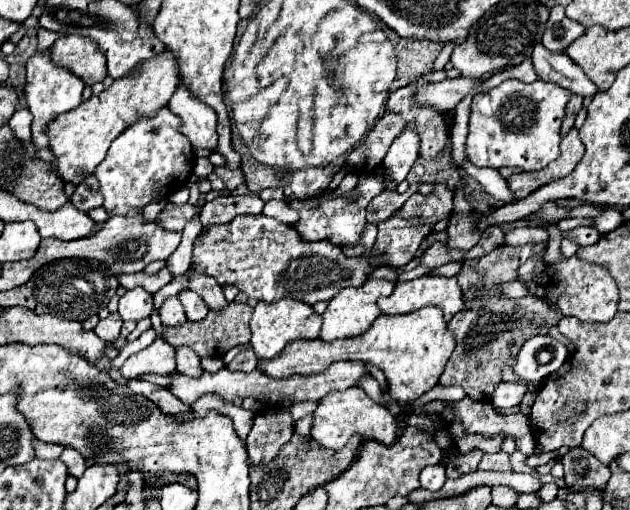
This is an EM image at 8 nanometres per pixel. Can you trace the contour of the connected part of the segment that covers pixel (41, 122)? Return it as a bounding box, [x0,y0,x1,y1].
[25,49,85,147]

